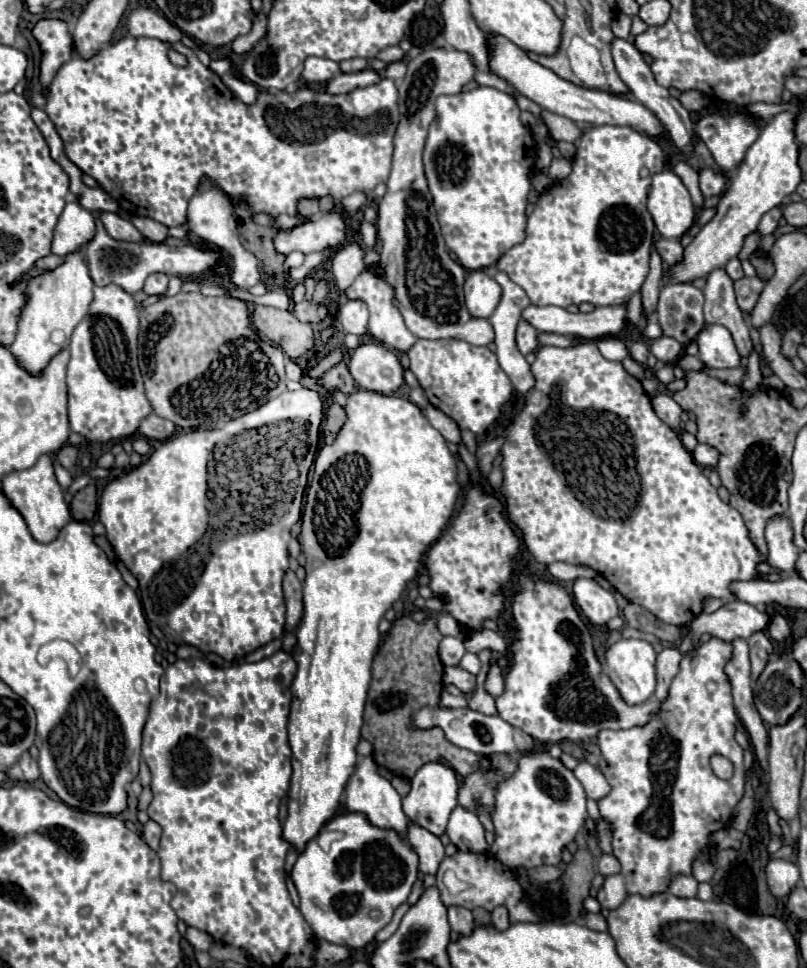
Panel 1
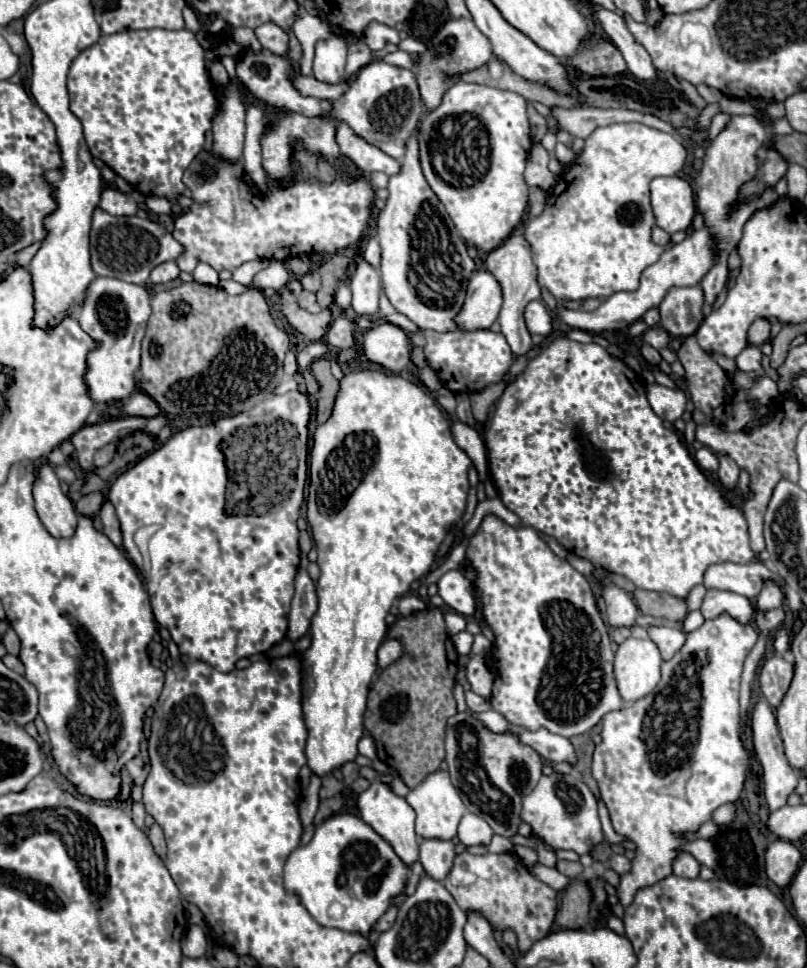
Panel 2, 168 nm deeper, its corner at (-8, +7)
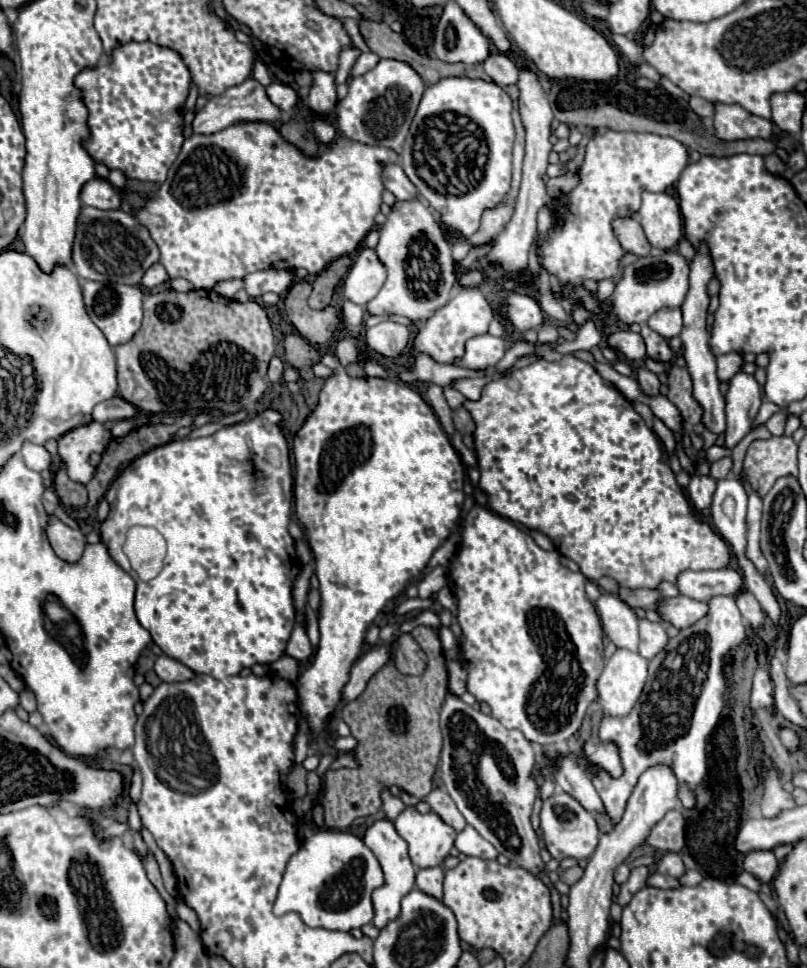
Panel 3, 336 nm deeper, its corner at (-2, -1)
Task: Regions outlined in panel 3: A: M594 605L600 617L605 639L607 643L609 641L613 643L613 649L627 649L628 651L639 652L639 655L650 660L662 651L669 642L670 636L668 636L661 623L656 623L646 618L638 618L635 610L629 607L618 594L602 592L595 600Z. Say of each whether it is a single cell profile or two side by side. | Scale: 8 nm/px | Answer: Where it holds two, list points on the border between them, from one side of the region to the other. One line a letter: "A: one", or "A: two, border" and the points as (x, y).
A: two, border (639, 618), (637, 626), (639, 637), (638, 651)

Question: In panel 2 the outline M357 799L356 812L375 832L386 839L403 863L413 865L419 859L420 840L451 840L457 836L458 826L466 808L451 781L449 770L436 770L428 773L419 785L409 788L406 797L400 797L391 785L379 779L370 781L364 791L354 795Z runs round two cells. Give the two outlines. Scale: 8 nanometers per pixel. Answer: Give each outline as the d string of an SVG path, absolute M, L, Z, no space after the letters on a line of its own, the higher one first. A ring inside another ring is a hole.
M439 769L428 773L419 785L413 789L409 788L405 799L415 810L415 831L419 840L430 838L451 840L457 836L459 823L463 815L466 815L466 808L453 786L449 770Z
M379 778L370 781L368 787L361 793L354 795L354 798L357 799L357 807L359 807L356 812L380 837L391 844L403 863L411 866L417 862L420 855L420 840L415 831L416 814L405 797L400 797L400 795L394 793L391 785L384 783Z

